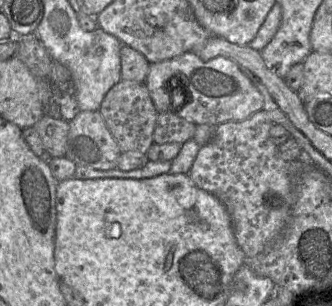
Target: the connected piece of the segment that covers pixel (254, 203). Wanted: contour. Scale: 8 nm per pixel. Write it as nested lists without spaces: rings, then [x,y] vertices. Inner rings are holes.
[[[262,109],[243,121],[230,121],[216,126],[212,139],[210,140],[210,142],[208,142],[206,145],[200,148],[193,162],[193,165],[188,173],[189,177],[192,179],[192,181],[198,188],[211,193],[225,206],[232,221],[232,228],[234,231],[236,241],[239,247],[246,255],[247,260],[263,252],[266,245],[276,235],[278,235],[281,232],[281,230],[285,227],[285,225],[288,223],[291,208],[294,204],[294,181],[301,175],[304,169],[308,166],[308,159],[306,157],[292,161],[285,161],[279,157],[278,146],[270,140],[270,129],[273,125],[274,124],[270,115]]]

